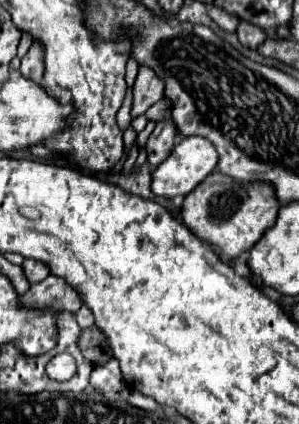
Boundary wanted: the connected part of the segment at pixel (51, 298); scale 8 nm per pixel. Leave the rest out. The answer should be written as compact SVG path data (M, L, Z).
M48 275L38 285L32 285L26 295L22 295L22 305L30 305L30 309L66 309L66 311L78 311L82 307L80 295L60 277Z

